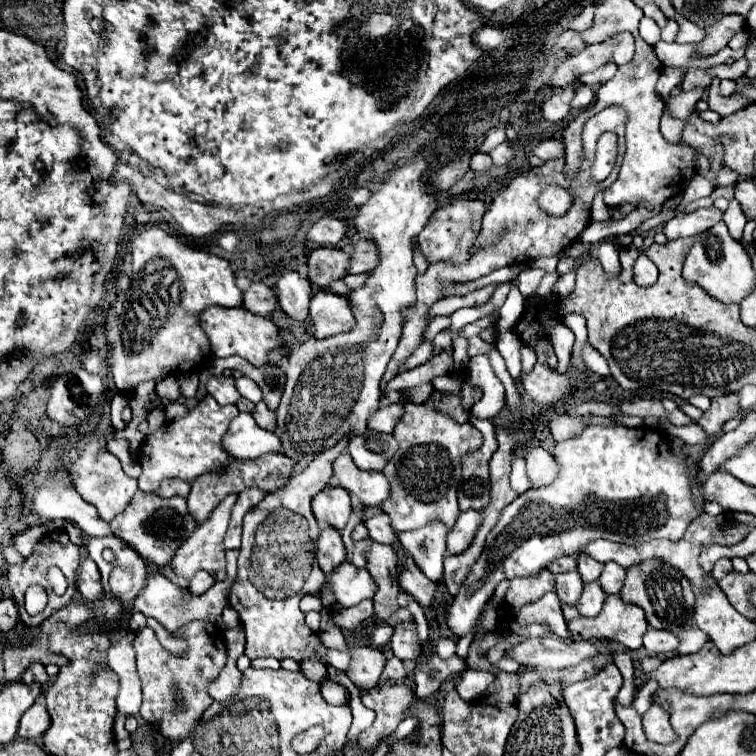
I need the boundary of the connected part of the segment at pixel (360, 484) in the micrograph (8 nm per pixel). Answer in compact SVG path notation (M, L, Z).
M341 453L333 461L333 475L337 485L355 493L365 505L379 507L389 497L389 483L379 471L361 471L355 467L349 453Z

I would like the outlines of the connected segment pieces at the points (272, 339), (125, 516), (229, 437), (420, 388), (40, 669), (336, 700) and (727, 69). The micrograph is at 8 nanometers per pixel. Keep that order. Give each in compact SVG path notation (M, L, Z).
M209 307L199 315L201 321L201 329L205 331L205 335L211 341L211 353L215 357L229 357L229 355L239 355L243 359L247 359L249 363L253 363L255 367L261 367L263 363L267 363L267 353L279 343L279 333L277 327L271 319L259 317L249 313L243 307Z
M137 491L131 499L131 503L125 507L123 513L115 515L111 525L111 531L121 537L125 543L129 543L129 547L133 547L143 559L147 559L149 563L155 563L159 567L171 563L177 547L191 535L193 531L193 521L191 521L191 529L187 529L187 519L189 519L189 511L187 511L187 503L181 497L159 497L155 493L143 493Z
M239 413L233 419L221 445L235 459L257 459L271 451L283 451L279 437L261 429L251 413Z
M431 383L415 385L415 387L411 387L411 389L403 391L403 393L405 393L407 401L411 401L411 403L425 403L429 399L429 395L431 395Z
M31 663L27 669L25 669L25 673L23 673L23 681L25 683L41 683L41 685L45 685L47 681L49 681L49 675L47 675L47 671L45 671L45 665L41 665L41 663Z
M333 681L323 683L323 691L321 691L321 693L323 693L325 701L331 703L331 705L347 705L349 699L351 699L349 691L347 691L343 685L337 685L337 683L333 683Z
M737 59L733 65L717 65L717 67L711 67L707 69L707 75L709 77L719 77L719 79L739 79L745 75L747 71L747 59Z

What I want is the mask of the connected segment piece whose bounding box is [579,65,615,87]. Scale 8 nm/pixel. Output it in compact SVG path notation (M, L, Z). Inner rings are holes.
M603 65L603 67L599 67L599 69L591 71L591 73L581 75L579 81L585 83L585 85L591 85L591 87L593 87L593 85L601 85L601 83L605 83L607 79L611 79L613 73L615 73L615 65Z

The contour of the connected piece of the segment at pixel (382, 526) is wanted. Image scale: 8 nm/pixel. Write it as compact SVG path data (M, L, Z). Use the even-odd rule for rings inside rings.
M377 513L377 515L373 515L373 519L367 519L365 527L369 529L369 539L373 539L377 543L385 543L385 545L395 543L395 531L391 529L389 517L385 513Z

